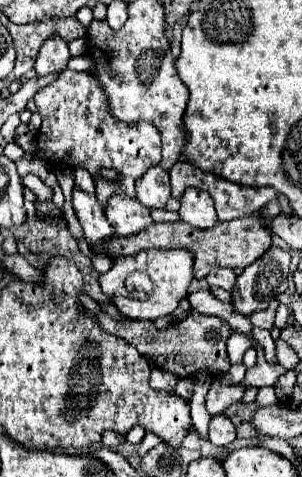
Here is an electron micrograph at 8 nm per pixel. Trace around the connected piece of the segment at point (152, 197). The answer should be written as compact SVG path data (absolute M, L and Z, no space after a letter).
M162 166L150 168L140 180L136 180L136 198L146 208L164 208L170 196L170 176Z

